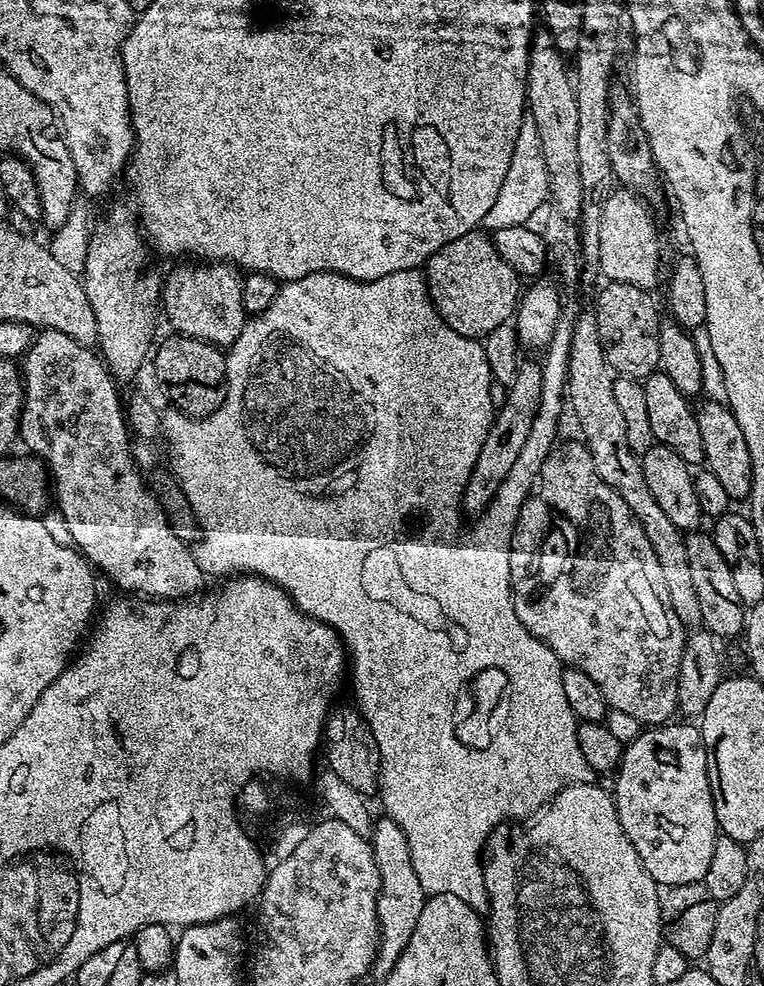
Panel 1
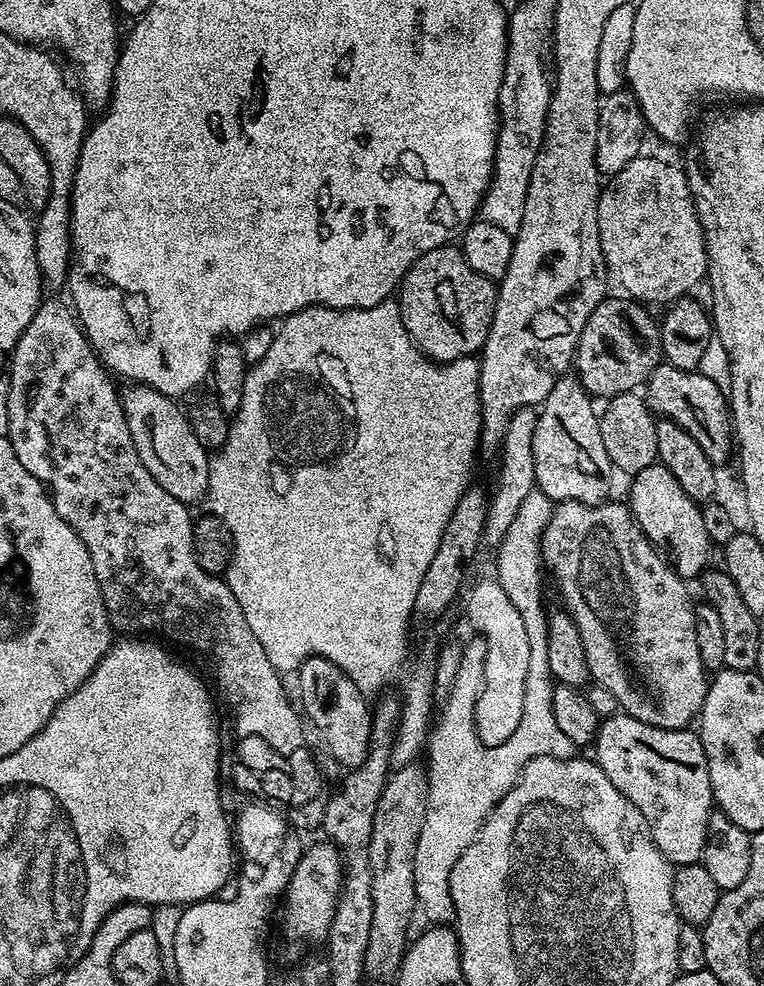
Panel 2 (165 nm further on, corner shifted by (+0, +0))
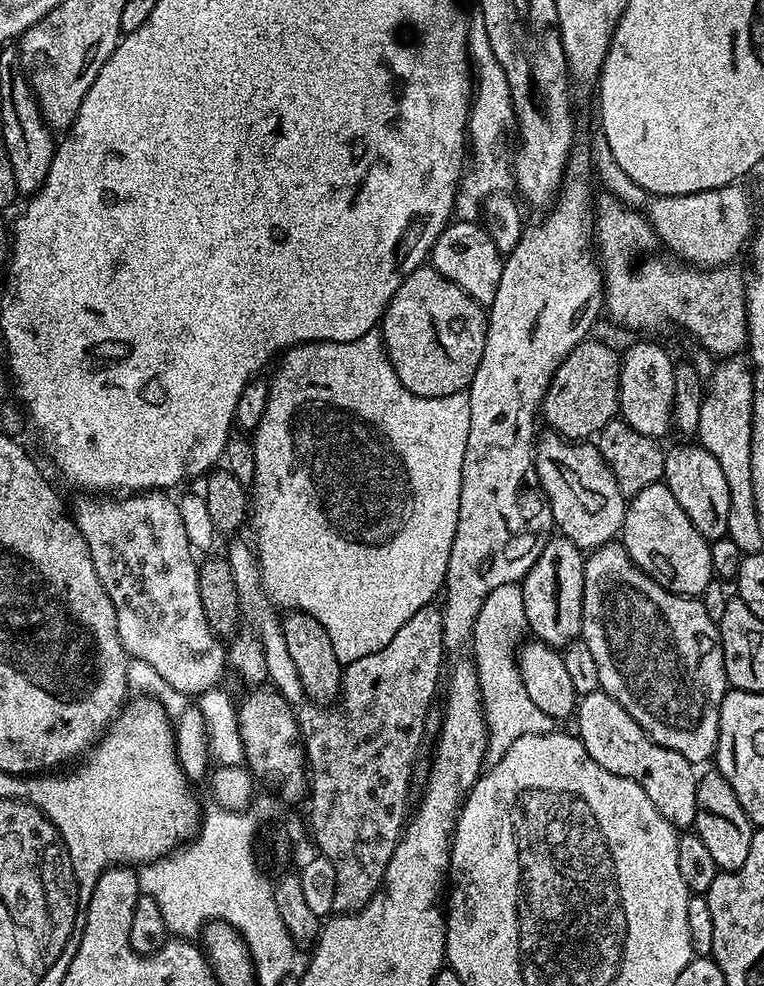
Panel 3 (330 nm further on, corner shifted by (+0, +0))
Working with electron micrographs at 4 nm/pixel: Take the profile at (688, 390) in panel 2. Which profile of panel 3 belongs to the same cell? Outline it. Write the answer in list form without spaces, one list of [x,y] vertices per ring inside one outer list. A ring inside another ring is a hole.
[[[644,340],[623,349],[620,361],[619,415],[640,434],[664,438],[672,428],[672,403],[674,402],[674,360],[660,344]]]

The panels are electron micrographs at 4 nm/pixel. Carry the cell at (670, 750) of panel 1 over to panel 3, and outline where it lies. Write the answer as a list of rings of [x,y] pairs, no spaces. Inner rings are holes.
[[[595,692],[579,697],[574,720],[580,723],[578,735],[586,746],[590,758],[610,774],[630,778],[646,790],[650,802],[678,830],[688,830],[696,822],[697,769],[682,754],[664,748],[645,734],[642,726],[626,714],[626,710],[605,692]]]

